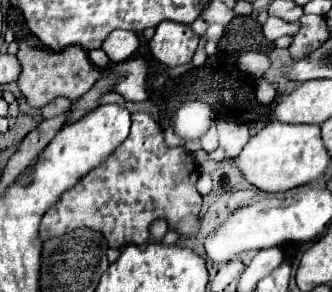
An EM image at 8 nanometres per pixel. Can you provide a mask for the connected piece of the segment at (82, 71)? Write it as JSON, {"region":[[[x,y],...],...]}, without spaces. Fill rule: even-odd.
{"region":[[[27,40],[19,42],[19,52],[17,58],[21,60],[21,76],[17,80],[19,90],[27,98],[27,102],[35,108],[45,106],[57,96],[67,96],[69,100],[77,100],[83,96],[99,78],[101,70],[89,60],[87,52],[79,46],[67,46],[61,52],[51,52],[51,50],[39,50],[33,48]]]}

